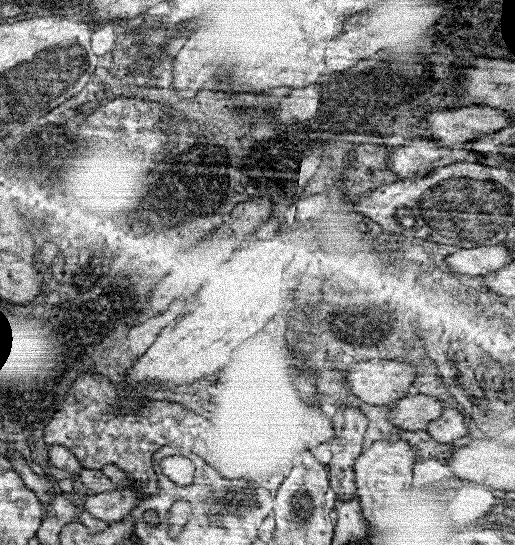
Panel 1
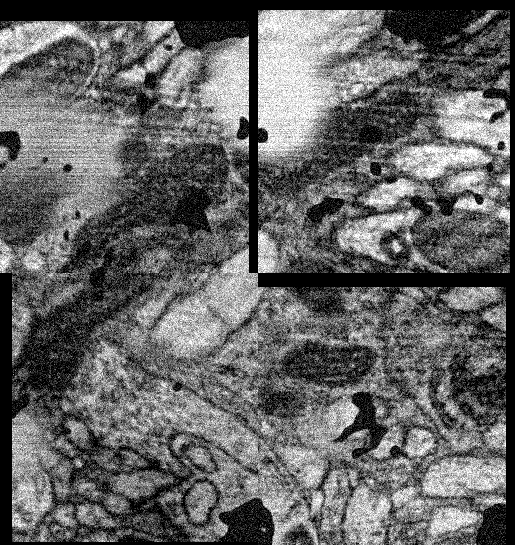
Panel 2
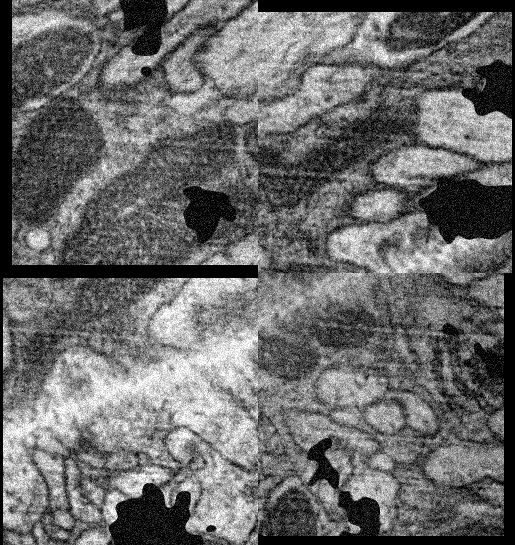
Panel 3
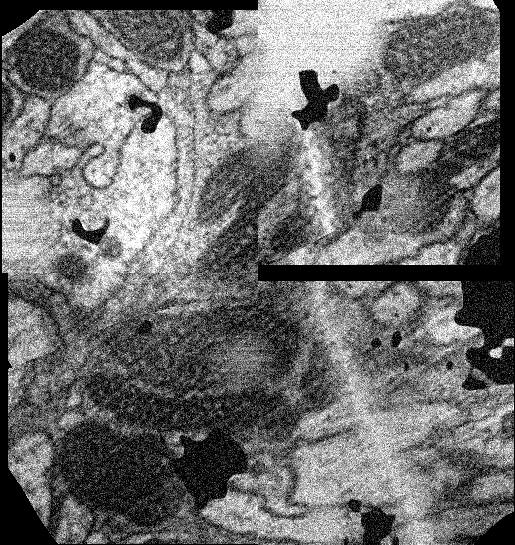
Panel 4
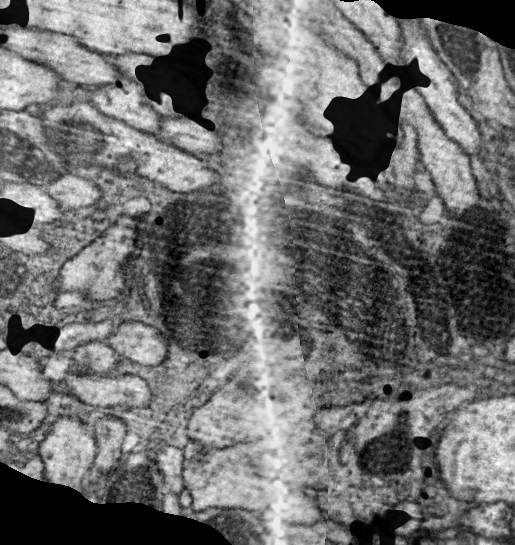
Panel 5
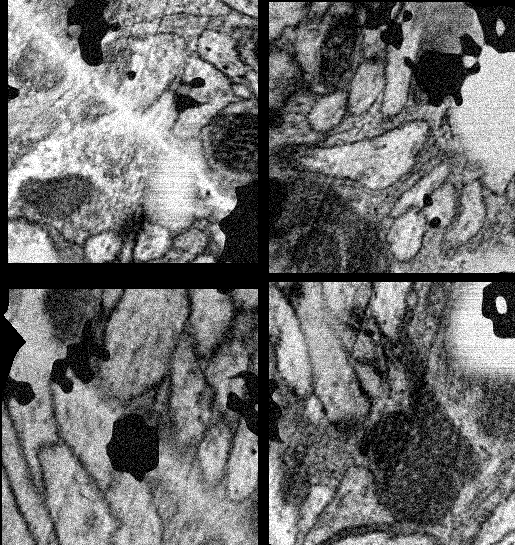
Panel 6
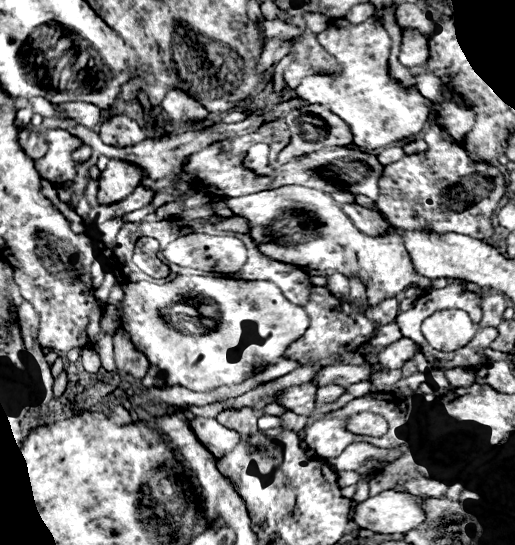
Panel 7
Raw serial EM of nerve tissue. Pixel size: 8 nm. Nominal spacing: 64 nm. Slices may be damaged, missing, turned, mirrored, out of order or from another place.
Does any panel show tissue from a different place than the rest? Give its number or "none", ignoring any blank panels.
7

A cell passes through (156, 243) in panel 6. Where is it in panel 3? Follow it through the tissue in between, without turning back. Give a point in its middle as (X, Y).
(83, 511)

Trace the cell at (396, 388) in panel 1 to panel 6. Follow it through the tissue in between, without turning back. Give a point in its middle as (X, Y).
(405, 238)

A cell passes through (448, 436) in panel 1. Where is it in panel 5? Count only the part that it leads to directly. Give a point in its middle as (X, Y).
(69, 337)

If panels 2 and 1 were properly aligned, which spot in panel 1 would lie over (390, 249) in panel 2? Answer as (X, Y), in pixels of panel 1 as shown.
(396, 216)

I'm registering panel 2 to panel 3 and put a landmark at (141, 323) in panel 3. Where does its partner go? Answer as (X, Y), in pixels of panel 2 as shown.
(156, 317)

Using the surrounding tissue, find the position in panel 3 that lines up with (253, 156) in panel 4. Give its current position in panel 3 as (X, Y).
(304, 363)

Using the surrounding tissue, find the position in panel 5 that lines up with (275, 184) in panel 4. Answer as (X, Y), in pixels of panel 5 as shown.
(193, 269)

